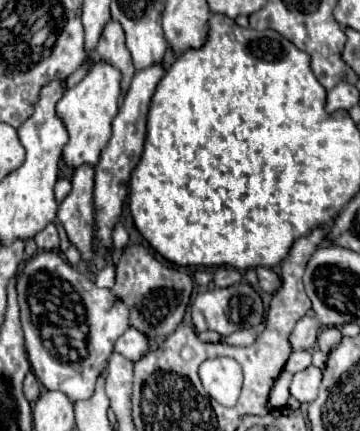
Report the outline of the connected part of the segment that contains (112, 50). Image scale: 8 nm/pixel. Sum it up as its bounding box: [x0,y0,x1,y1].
[97,20,135,92]

